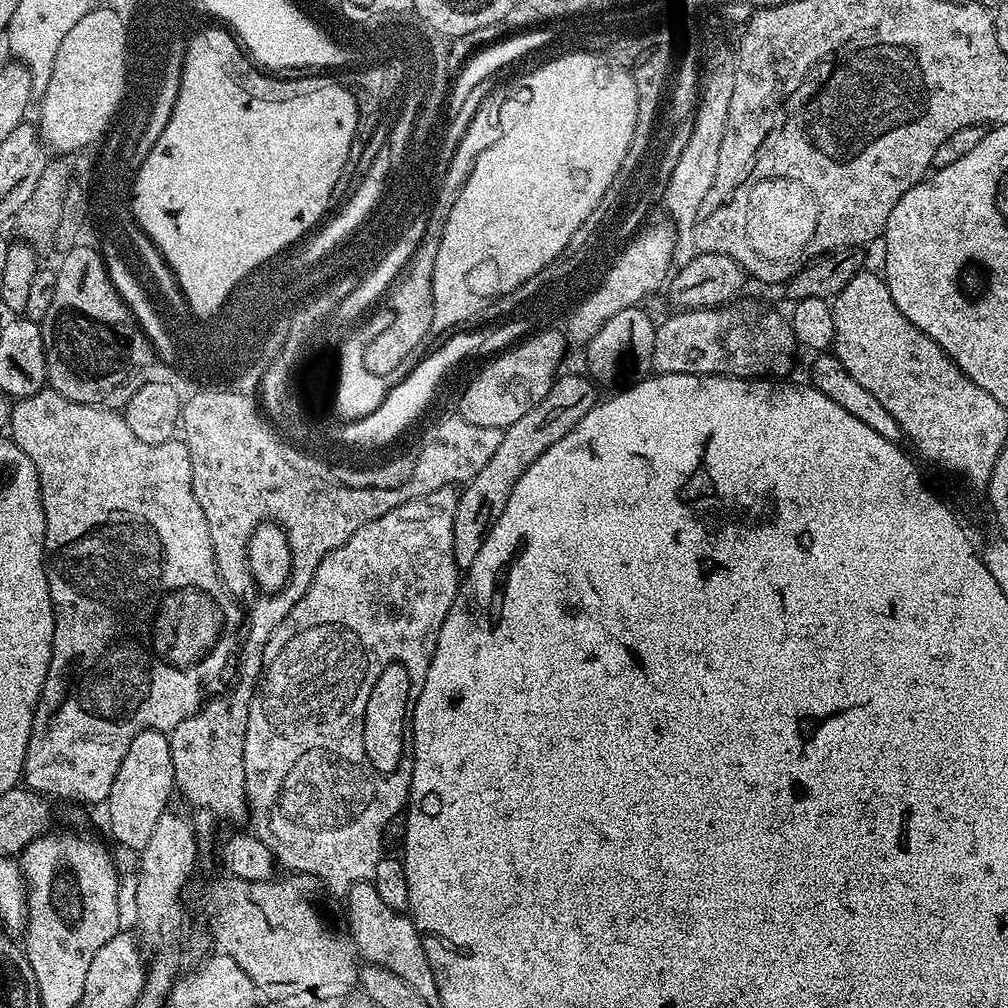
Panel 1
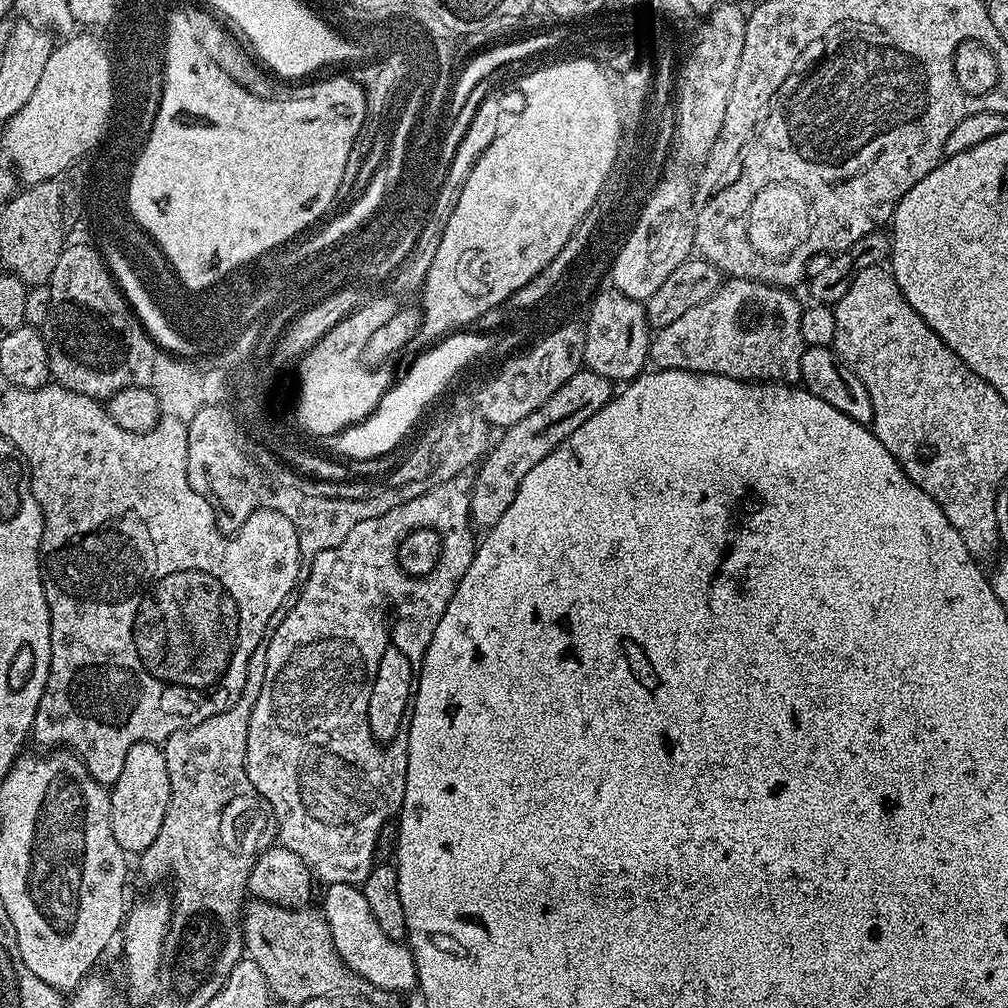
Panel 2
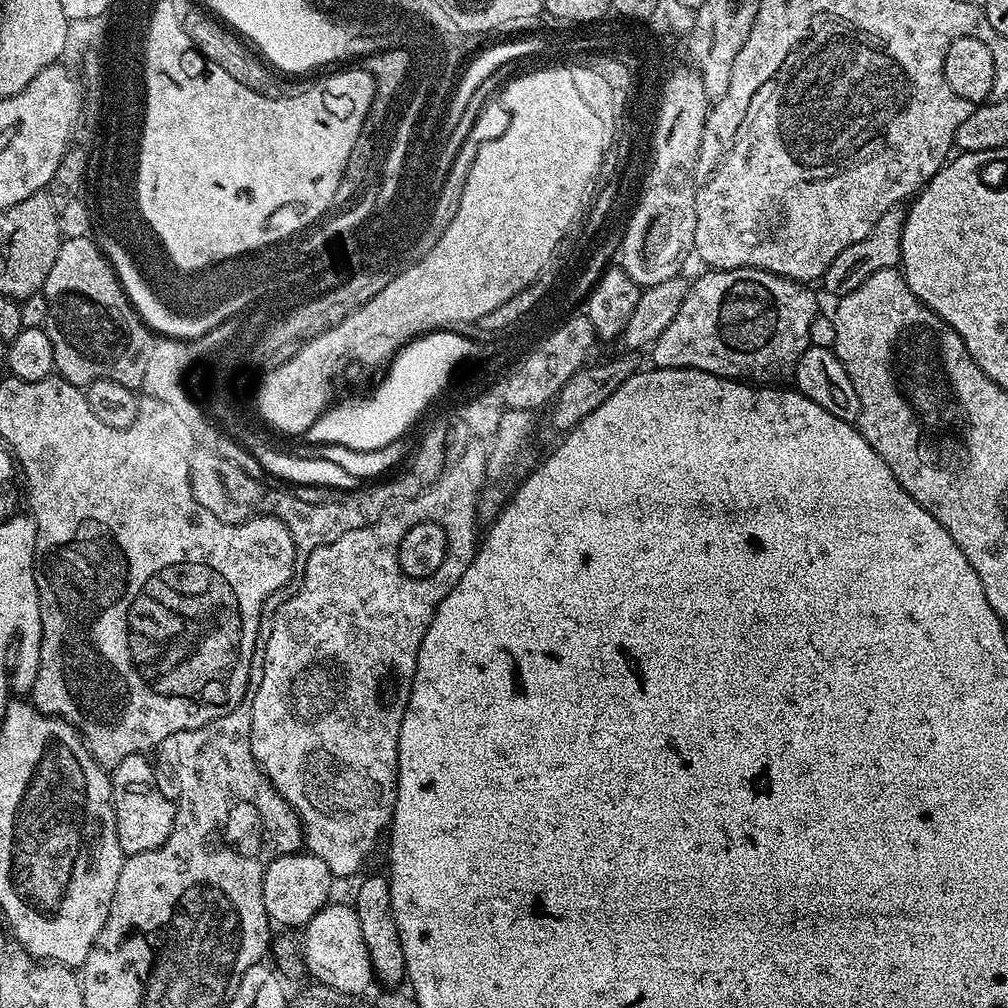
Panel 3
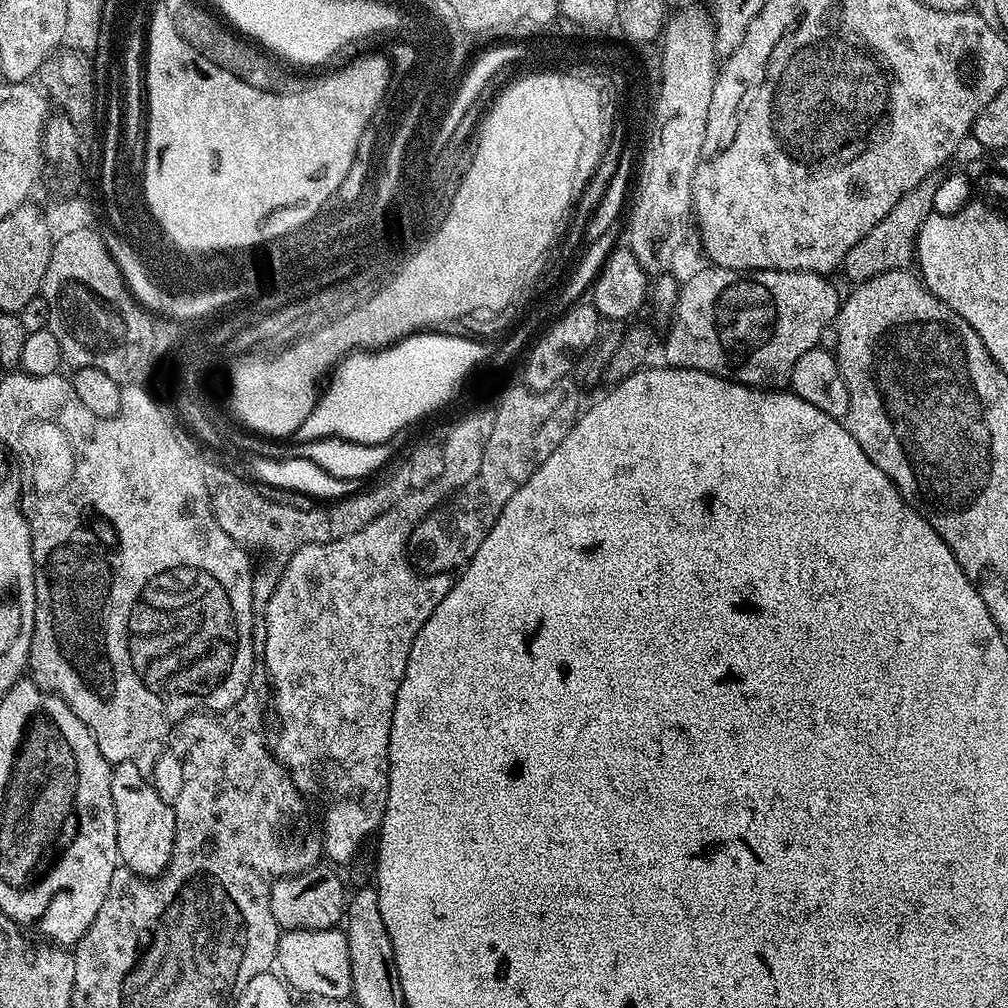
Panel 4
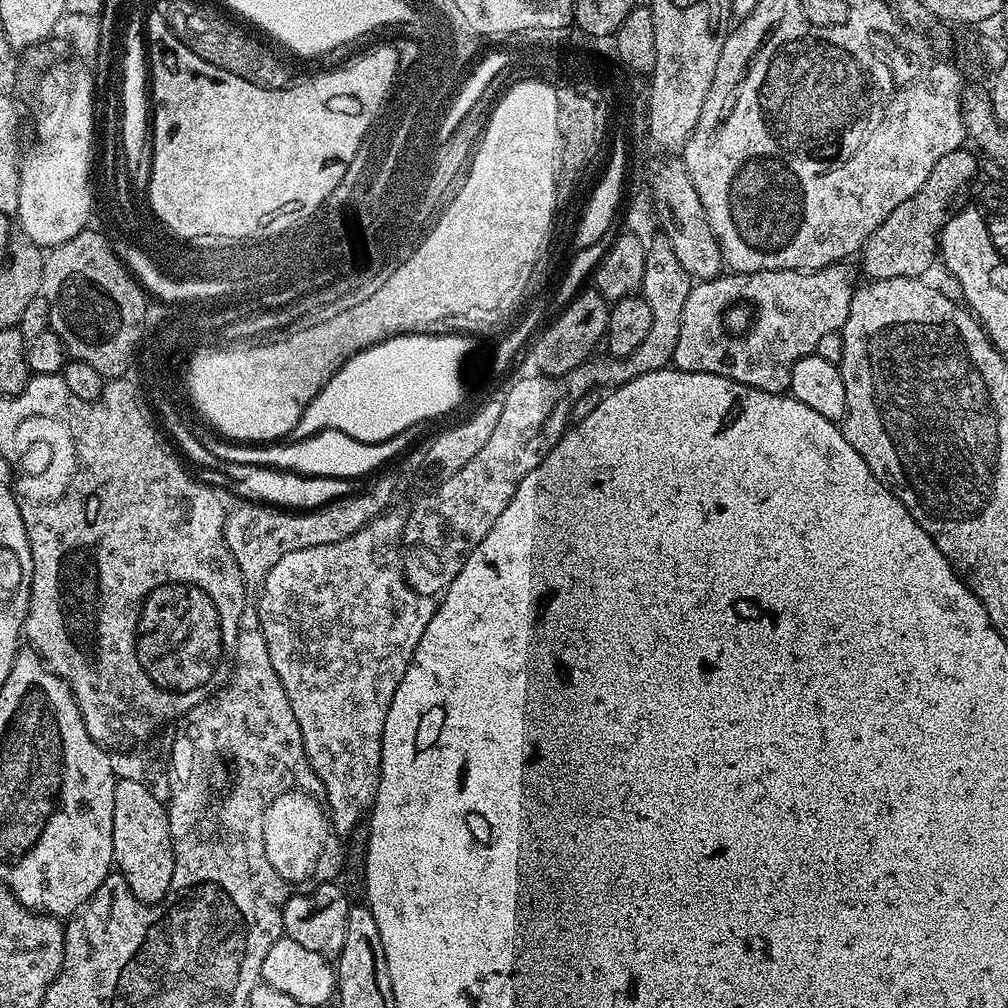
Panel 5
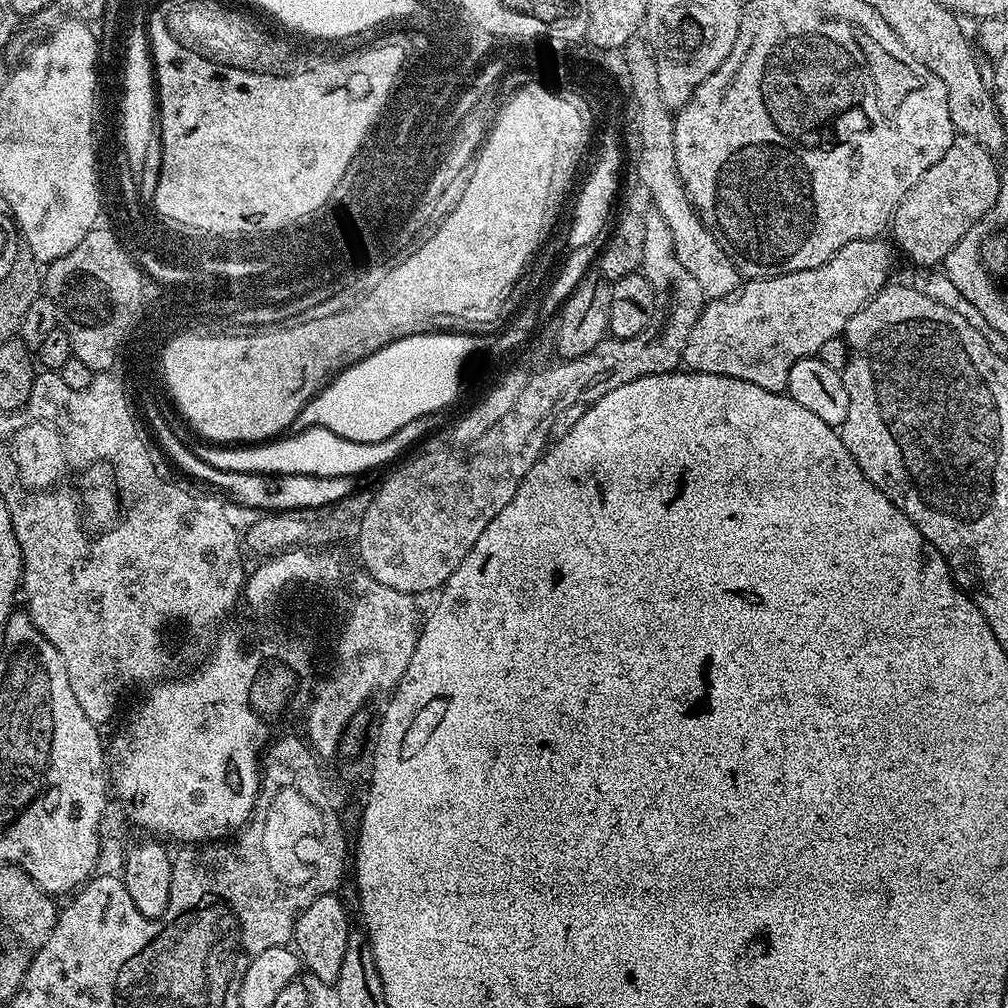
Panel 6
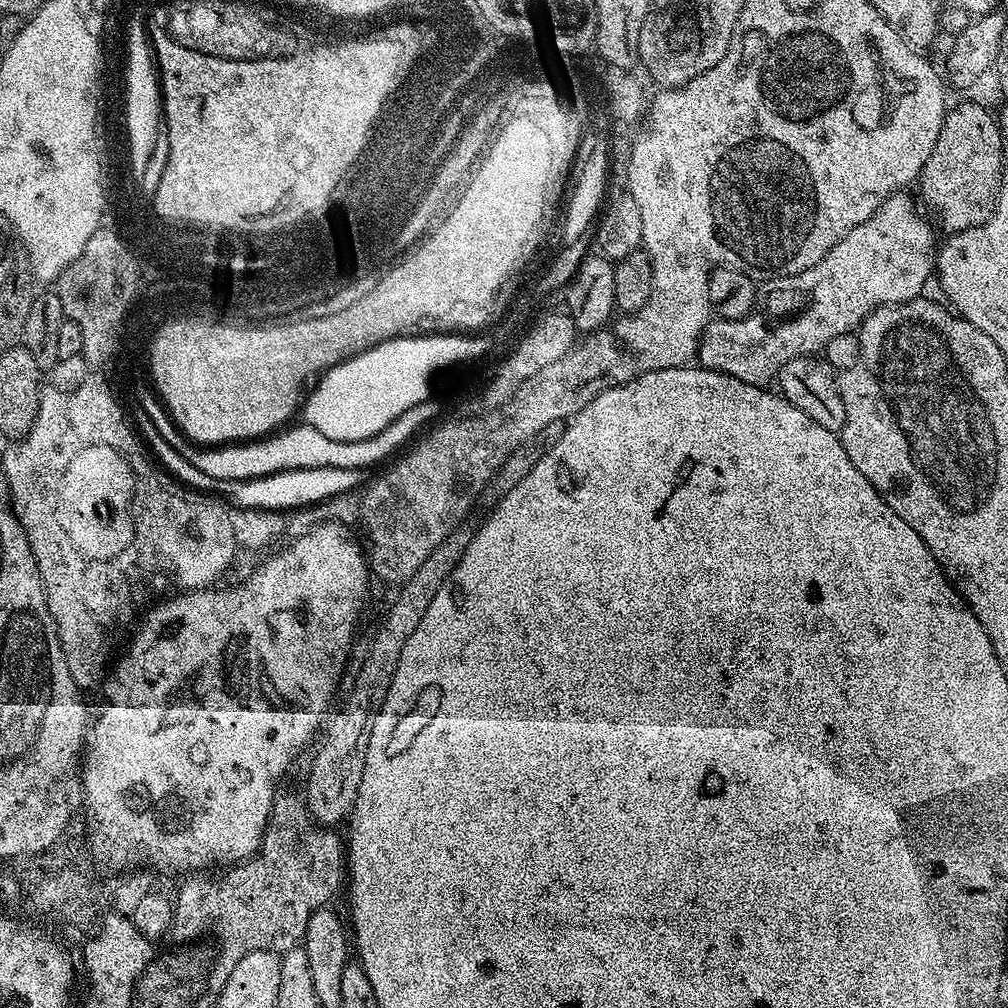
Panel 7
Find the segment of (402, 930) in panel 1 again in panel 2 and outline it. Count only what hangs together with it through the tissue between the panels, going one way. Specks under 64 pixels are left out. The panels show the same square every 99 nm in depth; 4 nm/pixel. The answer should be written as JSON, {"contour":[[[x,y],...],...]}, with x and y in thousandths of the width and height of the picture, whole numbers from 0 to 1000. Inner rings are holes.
{"contour":[[[326,877],[320,883],[319,904],[327,919],[327,931],[345,961],[379,982],[396,986],[403,986],[408,980],[410,983],[415,975],[409,943],[404,936],[379,927],[379,919],[375,919],[375,911],[371,911],[360,884],[352,877]]]}

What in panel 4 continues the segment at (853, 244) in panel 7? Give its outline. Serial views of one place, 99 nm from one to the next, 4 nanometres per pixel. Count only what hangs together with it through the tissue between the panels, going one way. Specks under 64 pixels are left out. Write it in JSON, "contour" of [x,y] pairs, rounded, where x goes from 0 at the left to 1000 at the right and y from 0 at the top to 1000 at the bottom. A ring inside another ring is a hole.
{"contour":[[[701,265],[674,283],[671,309],[665,317],[667,326],[659,337],[658,360],[717,373],[744,385],[770,387],[781,382],[786,376],[788,359],[800,347],[813,342],[815,327],[826,324],[833,310],[834,291],[829,291],[820,273],[812,270],[773,270],[767,266],[729,270],[726,266]]]}

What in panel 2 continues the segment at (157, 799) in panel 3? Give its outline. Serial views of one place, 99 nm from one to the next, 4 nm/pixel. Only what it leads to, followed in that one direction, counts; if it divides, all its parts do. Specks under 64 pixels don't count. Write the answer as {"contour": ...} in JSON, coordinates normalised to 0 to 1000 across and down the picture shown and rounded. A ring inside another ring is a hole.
{"contour":[[[137,736],[137,740],[129,740],[121,768],[117,768],[115,775],[109,779],[109,789],[109,819],[113,823],[113,835],[117,835],[125,847],[142,847],[153,831],[157,831],[157,823],[161,823],[161,812],[165,812],[171,791],[162,741],[149,736]]]}

